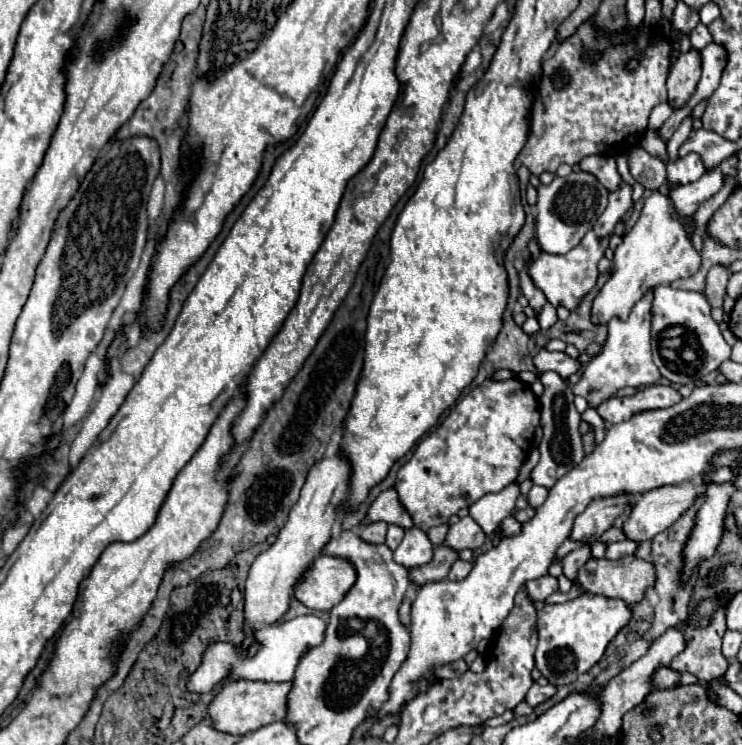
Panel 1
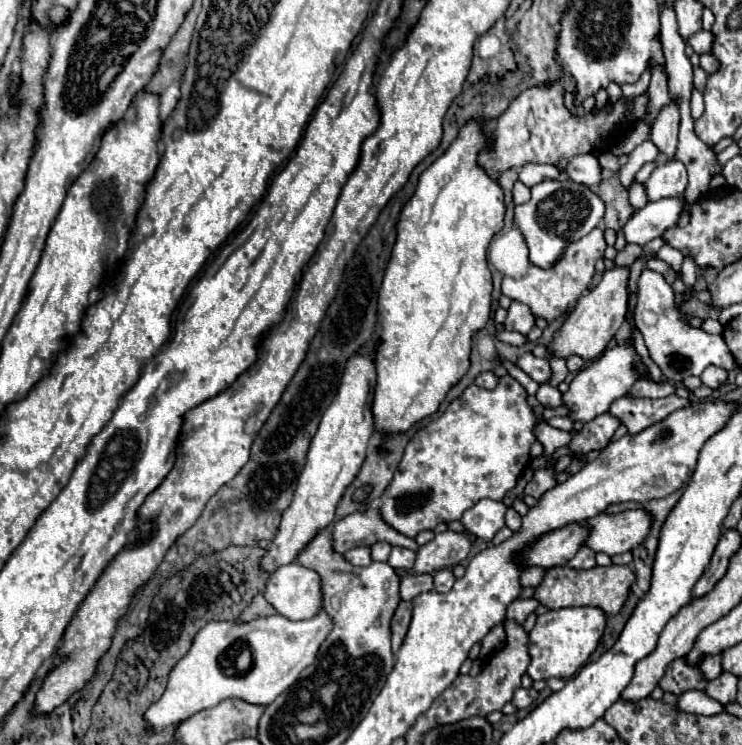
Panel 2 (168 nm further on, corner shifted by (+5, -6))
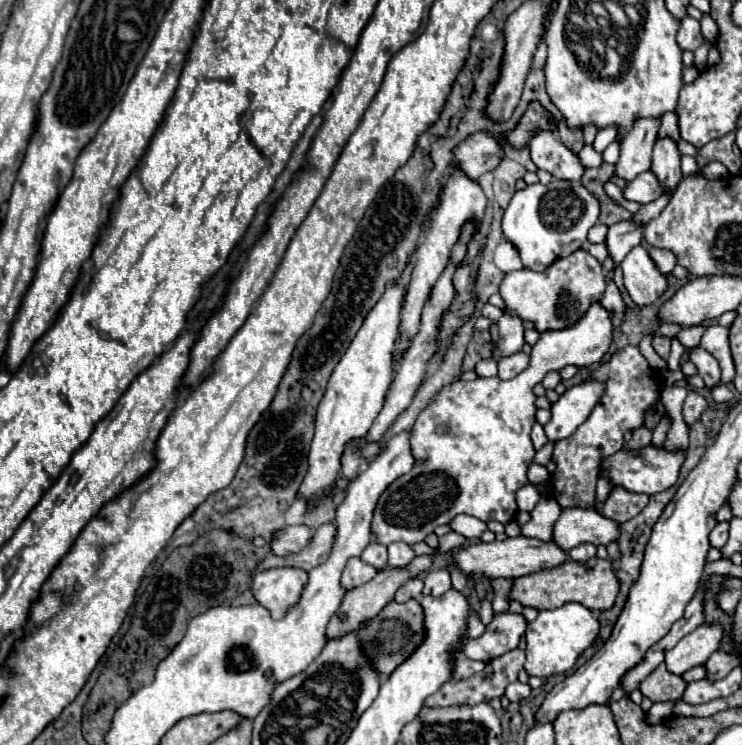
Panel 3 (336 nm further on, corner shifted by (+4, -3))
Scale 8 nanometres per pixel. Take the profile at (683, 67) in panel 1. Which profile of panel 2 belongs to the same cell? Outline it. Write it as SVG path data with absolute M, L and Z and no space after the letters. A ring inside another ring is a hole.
M669 101L665 107L661 107L661 115L657 115L657 119L651 125L651 141L667 157L675 155L679 119L681 117L677 111L677 101Z

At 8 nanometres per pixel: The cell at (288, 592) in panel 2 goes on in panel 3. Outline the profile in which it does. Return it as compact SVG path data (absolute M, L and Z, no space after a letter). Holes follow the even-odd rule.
M272 568L258 572L252 580L252 594L272 618L282 618L286 610L298 602L308 574L300 568Z

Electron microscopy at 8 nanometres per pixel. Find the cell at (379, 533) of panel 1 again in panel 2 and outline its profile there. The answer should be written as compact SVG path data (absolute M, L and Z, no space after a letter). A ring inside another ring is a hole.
M353 547L353 551L347 551L343 557L353 565L369 565L371 563L369 551L371 551L369 547Z

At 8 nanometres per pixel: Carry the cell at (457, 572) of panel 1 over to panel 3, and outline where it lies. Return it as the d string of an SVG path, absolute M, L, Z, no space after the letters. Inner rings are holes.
M434 570L424 576L424 590L422 594L442 596L450 588L450 572L448 570Z

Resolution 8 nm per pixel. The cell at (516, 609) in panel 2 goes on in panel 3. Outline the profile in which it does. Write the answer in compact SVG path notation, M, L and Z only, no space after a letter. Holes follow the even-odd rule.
M502 612L492 618L486 626L484 634L478 638L470 638L464 646L464 654L472 660L490 662L510 650L514 650L526 630L526 620L522 614Z

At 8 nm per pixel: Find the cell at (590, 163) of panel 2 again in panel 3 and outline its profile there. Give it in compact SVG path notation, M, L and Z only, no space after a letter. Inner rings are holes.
M542 130L534 132L530 138L530 154L532 162L550 172L558 180L580 180L584 174L584 166L580 164L578 156L572 154L554 132Z

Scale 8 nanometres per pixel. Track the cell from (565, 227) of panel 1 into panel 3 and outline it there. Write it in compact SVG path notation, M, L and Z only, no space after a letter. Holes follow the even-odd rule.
M552 180L550 184L532 184L518 190L502 218L504 238L518 250L524 268L542 272L554 260L568 256L586 246L588 230L598 222L600 204L580 184L568 180Z

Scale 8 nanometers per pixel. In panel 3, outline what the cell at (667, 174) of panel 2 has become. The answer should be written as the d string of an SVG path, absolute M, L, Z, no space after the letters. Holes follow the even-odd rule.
M648 170L648 172L638 174L634 180L630 180L626 184L626 188L622 190L622 194L626 200L634 200L638 204L648 204L662 196L662 188L660 188L656 176Z

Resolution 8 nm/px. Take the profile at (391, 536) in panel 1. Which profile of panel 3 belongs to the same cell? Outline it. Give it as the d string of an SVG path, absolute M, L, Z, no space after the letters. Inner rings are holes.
M370 542L370 544L364 548L364 552L362 552L360 558L362 558L366 564L374 566L376 570L384 570L386 564L388 564L388 548L382 546L382 544Z

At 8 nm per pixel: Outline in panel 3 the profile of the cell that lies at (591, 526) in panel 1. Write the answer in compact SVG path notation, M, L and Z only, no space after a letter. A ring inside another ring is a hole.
M506 538L504 542L478 542L466 548L460 548L458 552L452 554L452 566L456 566L460 572L464 572L468 578L470 576L478 576L478 578L520 578L538 570L546 570L546 568L556 568L558 564L562 564L568 558L568 554L564 550L560 550L554 542L540 542L540 540L532 540L532 538Z

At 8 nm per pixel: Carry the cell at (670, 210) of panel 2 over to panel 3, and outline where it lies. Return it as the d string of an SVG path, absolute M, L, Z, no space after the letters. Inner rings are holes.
M632 220L618 222L608 228L604 246L608 248L608 254L616 266L624 260L624 256L630 252L630 248L634 248L642 242L642 232L644 232L644 228L636 226Z

